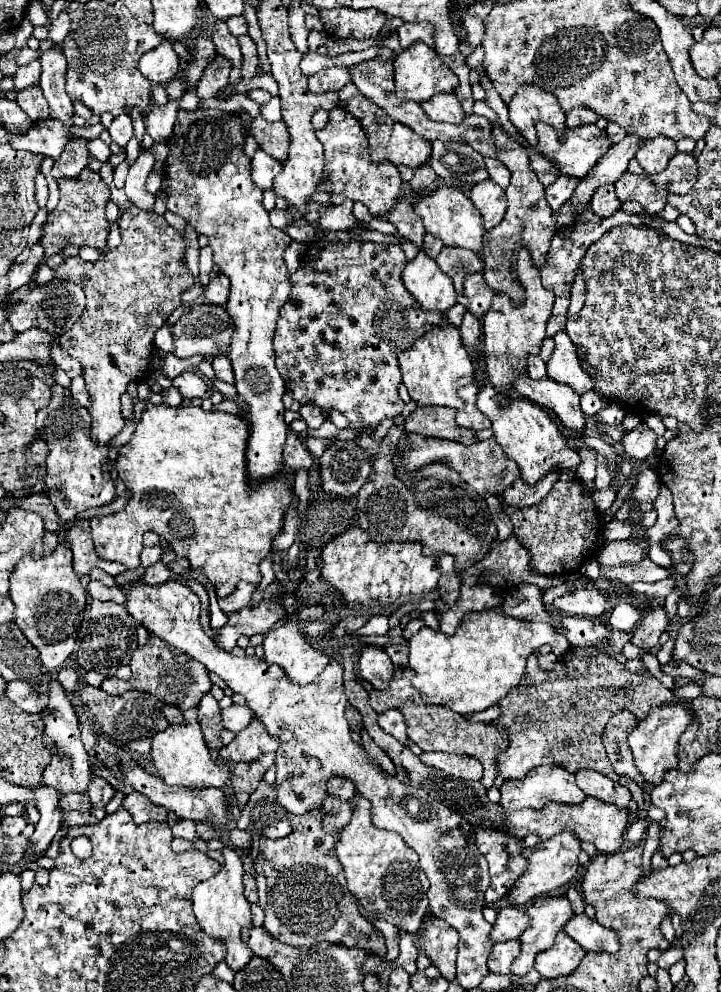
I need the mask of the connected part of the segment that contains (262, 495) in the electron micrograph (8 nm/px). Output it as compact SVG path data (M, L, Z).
M147 403L145 407L147 409L137 421L137 431L133 433L131 441L119 449L119 455L115 459L115 469L127 485L129 501L123 511L103 515L91 521L95 553L101 559L119 561L133 569L141 564L140 554L144 548L145 531L153 531L173 547L177 557L185 557L189 559L193 569L205 571L207 579L217 589L217 597L233 593L239 579L259 585L259 563L267 557L273 539L281 533L283 517L293 497L291 489L285 487L283 475L249 489L245 469L249 425L237 415L223 411L207 413L195 405L169 407L165 403Z

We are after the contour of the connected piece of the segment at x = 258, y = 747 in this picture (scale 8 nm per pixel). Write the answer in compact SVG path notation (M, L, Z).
M253 721L245 731L237 733L235 741L225 745L219 751L219 761L223 763L253 763L257 761L263 753L277 751L279 743L267 735L265 727L261 721Z

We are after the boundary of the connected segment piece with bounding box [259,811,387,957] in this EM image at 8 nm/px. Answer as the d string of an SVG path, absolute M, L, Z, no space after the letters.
M309 811L303 815L287 813L293 833L269 843L259 843L263 855L263 877L267 879L269 905L265 909L265 929L293 947L315 945L319 941L359 945L377 957L385 957L385 937L357 911L357 903L345 887L341 863L337 861L333 847L335 841L321 827L321 811Z

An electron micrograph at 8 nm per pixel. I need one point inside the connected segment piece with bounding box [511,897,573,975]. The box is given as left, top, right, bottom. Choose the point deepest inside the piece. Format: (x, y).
(547, 915)

